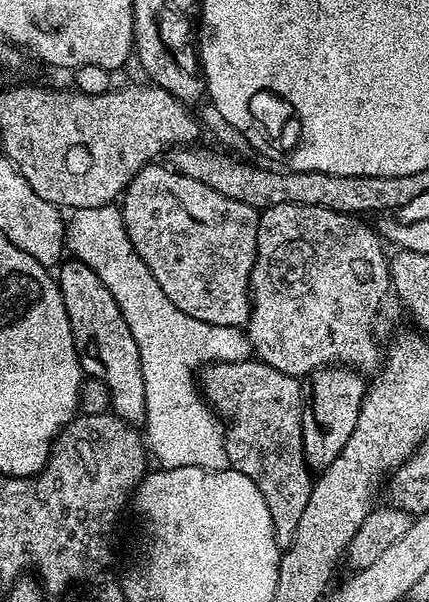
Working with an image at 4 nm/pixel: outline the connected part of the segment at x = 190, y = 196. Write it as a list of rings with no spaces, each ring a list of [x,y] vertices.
[[[164,164],[144,165],[131,179],[119,201],[123,223],[135,251],[147,263],[147,271],[155,275],[155,283],[163,287],[163,295],[191,319],[223,327],[244,326],[249,320],[251,294],[249,276],[253,270],[253,256],[257,253],[257,223],[255,211],[239,199],[227,199],[219,191],[211,191],[207,183],[177,173]]]

